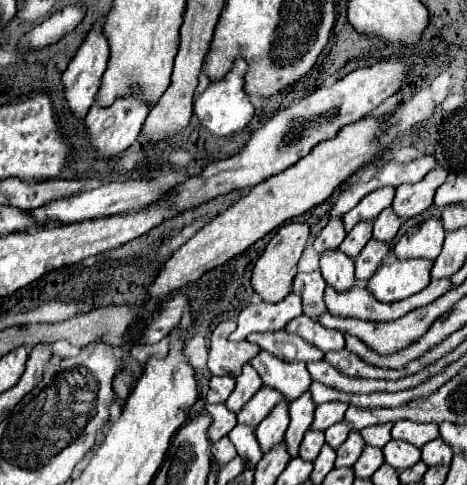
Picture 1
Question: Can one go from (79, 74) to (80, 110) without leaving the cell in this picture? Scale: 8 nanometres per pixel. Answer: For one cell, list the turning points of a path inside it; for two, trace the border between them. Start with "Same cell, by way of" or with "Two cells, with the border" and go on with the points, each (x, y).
Same cell, by way of (80, 92)

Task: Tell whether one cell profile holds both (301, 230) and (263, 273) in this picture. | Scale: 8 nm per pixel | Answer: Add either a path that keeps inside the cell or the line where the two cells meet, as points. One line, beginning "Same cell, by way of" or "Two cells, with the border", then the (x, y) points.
Same cell, by way of (273, 262)

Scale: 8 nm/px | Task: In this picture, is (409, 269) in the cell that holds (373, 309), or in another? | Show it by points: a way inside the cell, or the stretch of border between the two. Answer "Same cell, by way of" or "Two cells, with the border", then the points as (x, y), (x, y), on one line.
Two cells, with the border (365, 284), (368, 291), (377, 300), (389, 303), (404, 300), (414, 293), (424, 290), (432, 279)

